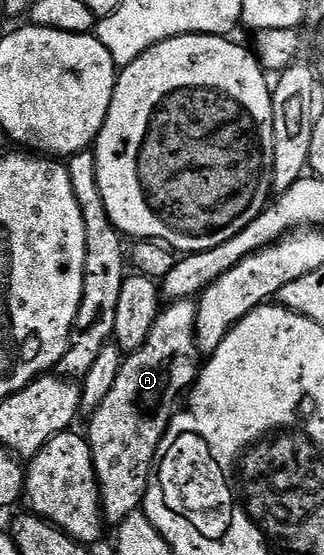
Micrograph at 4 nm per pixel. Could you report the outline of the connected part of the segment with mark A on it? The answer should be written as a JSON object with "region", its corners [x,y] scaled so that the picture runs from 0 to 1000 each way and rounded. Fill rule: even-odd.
{"region":[[[549,539],[525,544],[500,559],[494,571],[466,593],[466,607],[435,627],[383,641],[355,694],[343,708],[318,721],[306,737],[281,742],[287,755],[275,762],[269,789],[287,818],[287,836],[299,854],[299,872],[312,883],[312,926],[336,946],[358,946],[386,937],[407,921],[438,919],[460,865],[488,829],[485,811],[497,791],[522,769],[522,759],[540,746],[540,719],[562,701],[605,688],[614,658],[599,650],[611,641],[608,613],[608,550],[596,539]]]}

